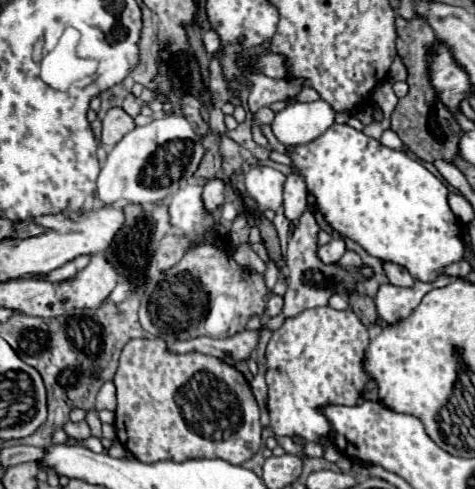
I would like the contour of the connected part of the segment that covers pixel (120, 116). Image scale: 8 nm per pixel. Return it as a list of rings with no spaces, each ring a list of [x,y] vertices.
[[[113,107],[107,111],[105,119],[103,119],[103,131],[101,131],[101,143],[111,149],[117,141],[121,141],[121,137],[129,131],[135,129],[133,119],[119,107]]]

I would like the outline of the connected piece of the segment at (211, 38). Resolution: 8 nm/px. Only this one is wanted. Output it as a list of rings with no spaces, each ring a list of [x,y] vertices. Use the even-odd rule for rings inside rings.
[[[208,29],[203,32],[202,41],[203,41],[206,51],[209,54],[214,54],[215,52],[218,51],[219,37],[217,33],[213,31],[213,29]]]

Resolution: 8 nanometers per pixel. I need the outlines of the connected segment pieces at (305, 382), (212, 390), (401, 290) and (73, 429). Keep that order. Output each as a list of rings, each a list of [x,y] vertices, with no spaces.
[[[329,305],[305,309],[273,331],[265,351],[267,411],[275,435],[317,441],[331,431],[323,407],[355,405],[367,383],[363,357],[369,345],[367,327],[351,309],[335,311]]]
[[[131,339],[121,351],[113,383],[117,389],[117,439],[135,459],[143,463],[155,463],[161,459],[187,461],[205,457],[225,459],[227,463],[241,465],[249,461],[261,447],[259,403],[253,397],[243,373],[217,357],[197,351],[175,355],[173,351],[167,351],[167,343],[163,339]]]
[[[441,277],[437,283],[423,283],[415,281],[413,287],[395,287],[391,283],[385,283],[379,287],[375,295],[377,313],[385,323],[397,323],[411,315],[411,311],[421,303],[423,295],[431,291],[437,285],[445,285],[447,277]]]
[[[69,421],[63,429],[67,431],[67,435],[71,439],[87,439],[87,437],[91,437],[91,429],[89,429],[89,425],[85,421],[81,421],[81,423],[71,423]]]

